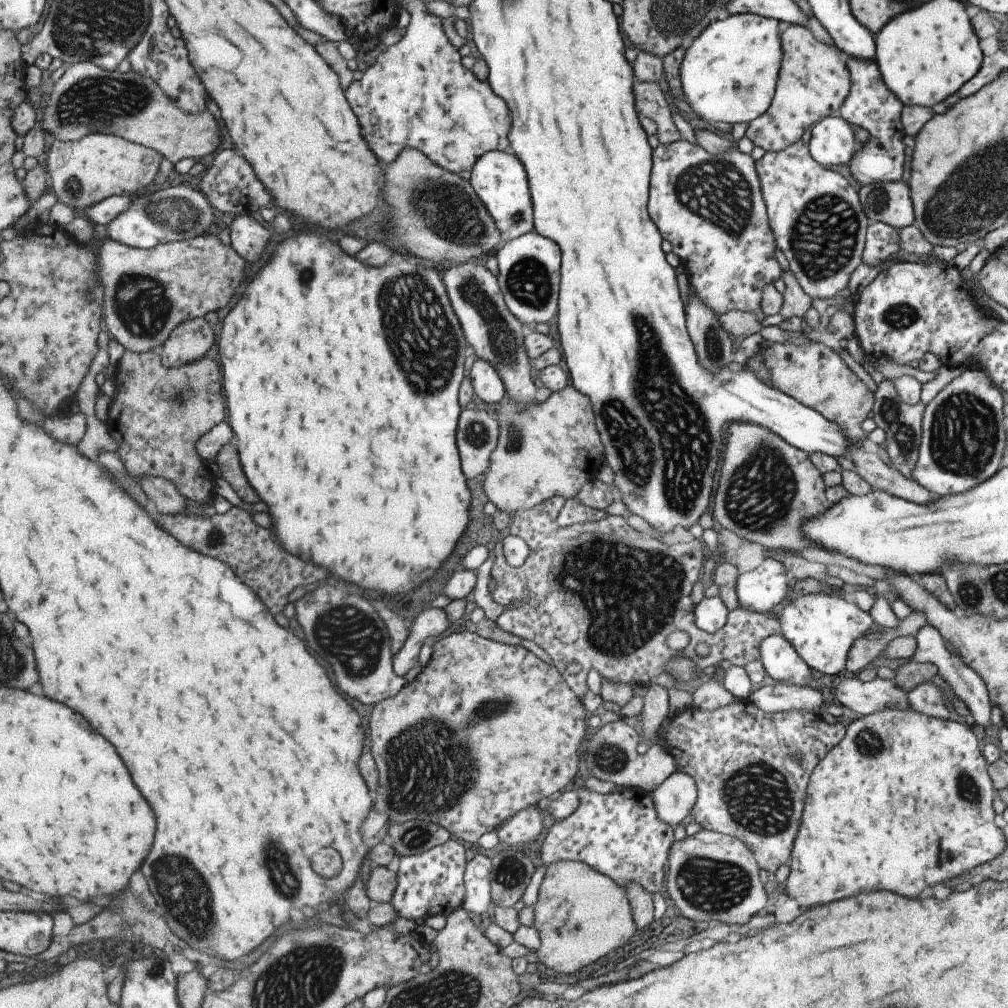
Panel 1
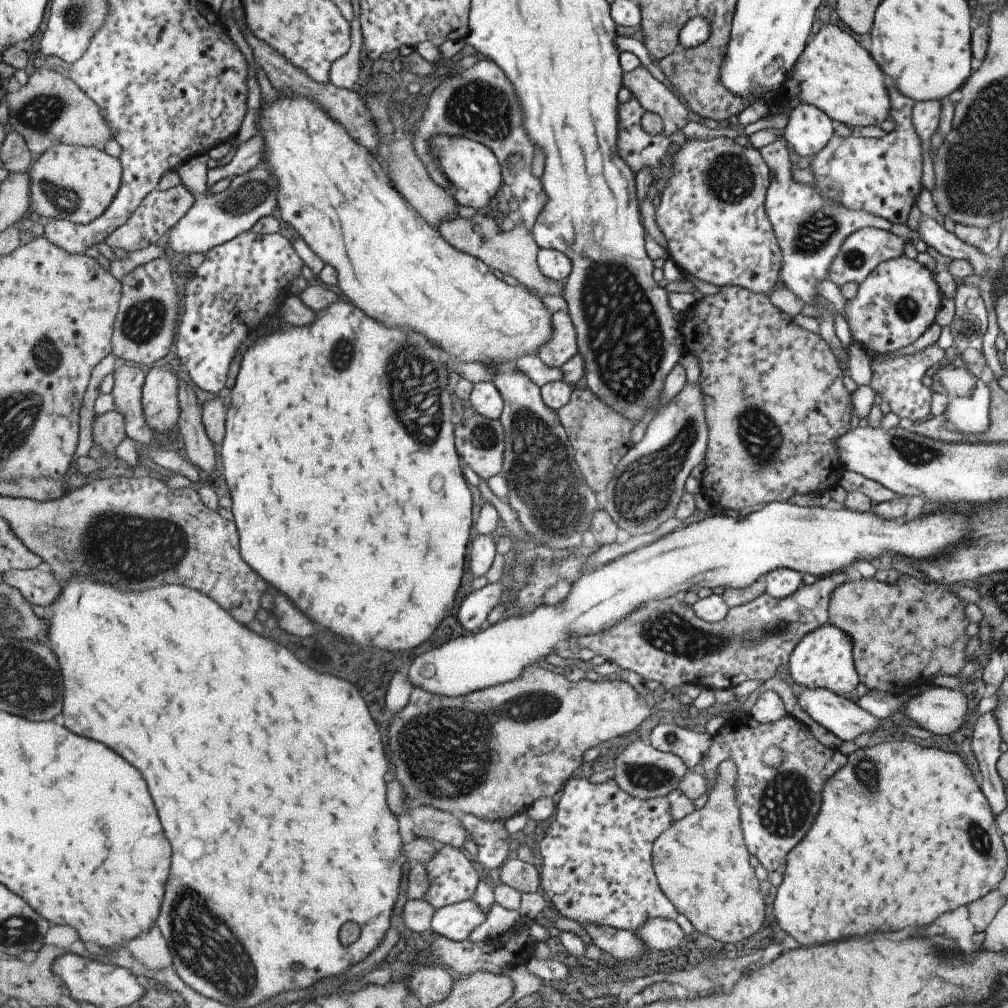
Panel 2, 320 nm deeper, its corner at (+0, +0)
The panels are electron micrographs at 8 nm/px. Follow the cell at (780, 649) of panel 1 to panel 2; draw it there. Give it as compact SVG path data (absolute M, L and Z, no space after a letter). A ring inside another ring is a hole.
M803 688L797 704L813 722L821 725L841 741L851 742L863 733L881 728L881 722L867 710L861 710L853 701L827 690L827 688Z

